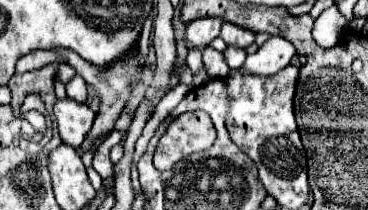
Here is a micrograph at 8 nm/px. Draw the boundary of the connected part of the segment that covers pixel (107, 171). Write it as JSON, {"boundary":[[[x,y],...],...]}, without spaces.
{"boundary":[[[111,131],[111,135],[101,143],[101,147],[95,151],[95,157],[93,157],[93,169],[101,175],[101,179],[111,179],[115,175],[115,169],[113,169],[113,163],[109,159],[109,151],[113,145],[117,145],[121,139],[121,133],[119,131]]]}

